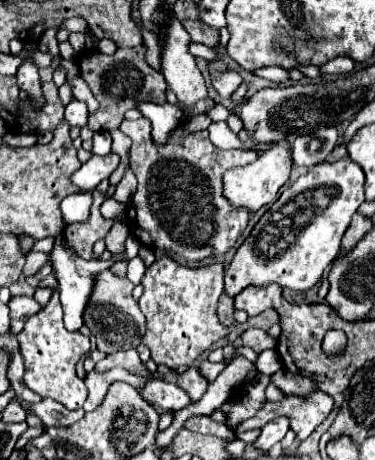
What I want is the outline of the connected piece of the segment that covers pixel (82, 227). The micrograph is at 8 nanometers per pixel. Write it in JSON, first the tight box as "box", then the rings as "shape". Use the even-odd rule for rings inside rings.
{"box":[64,190,114,260],"shape":[[[94,190],[94,202],[90,206],[90,216],[86,222],[68,224],[64,228],[64,238],[72,244],[72,248],[82,256],[84,260],[90,260],[90,246],[94,246],[96,240],[104,238],[112,226],[114,220],[106,220],[100,214],[100,204],[104,202],[104,194],[100,190]]]}

